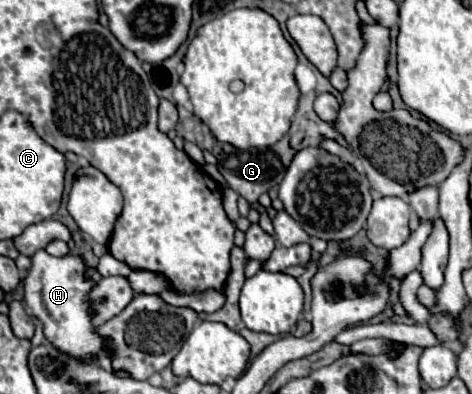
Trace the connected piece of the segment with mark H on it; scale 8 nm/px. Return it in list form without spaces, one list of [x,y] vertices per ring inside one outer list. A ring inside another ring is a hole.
[[[40,249],[32,257],[32,269],[24,277],[24,303],[30,313],[44,323],[46,339],[62,353],[82,359],[88,359],[90,355],[108,355],[102,351],[104,343],[98,337],[88,311],[88,291],[98,279],[98,273],[90,281],[84,279],[84,263],[78,255],[52,257]]]

